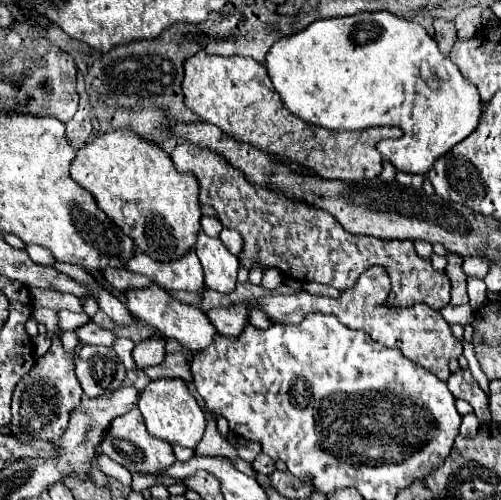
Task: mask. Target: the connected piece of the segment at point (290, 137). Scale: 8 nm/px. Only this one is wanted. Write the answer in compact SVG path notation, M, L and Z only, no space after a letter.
M198 52L184 62L184 72L184 104L204 122L218 126L224 136L234 138L236 142L298 162L324 180L340 178L346 182L362 182L378 178L382 172L382 156L376 150L376 144L384 138L400 138L404 134L400 128L392 126L334 132L300 120L284 108L278 92L268 80L266 68L252 58L224 58Z

